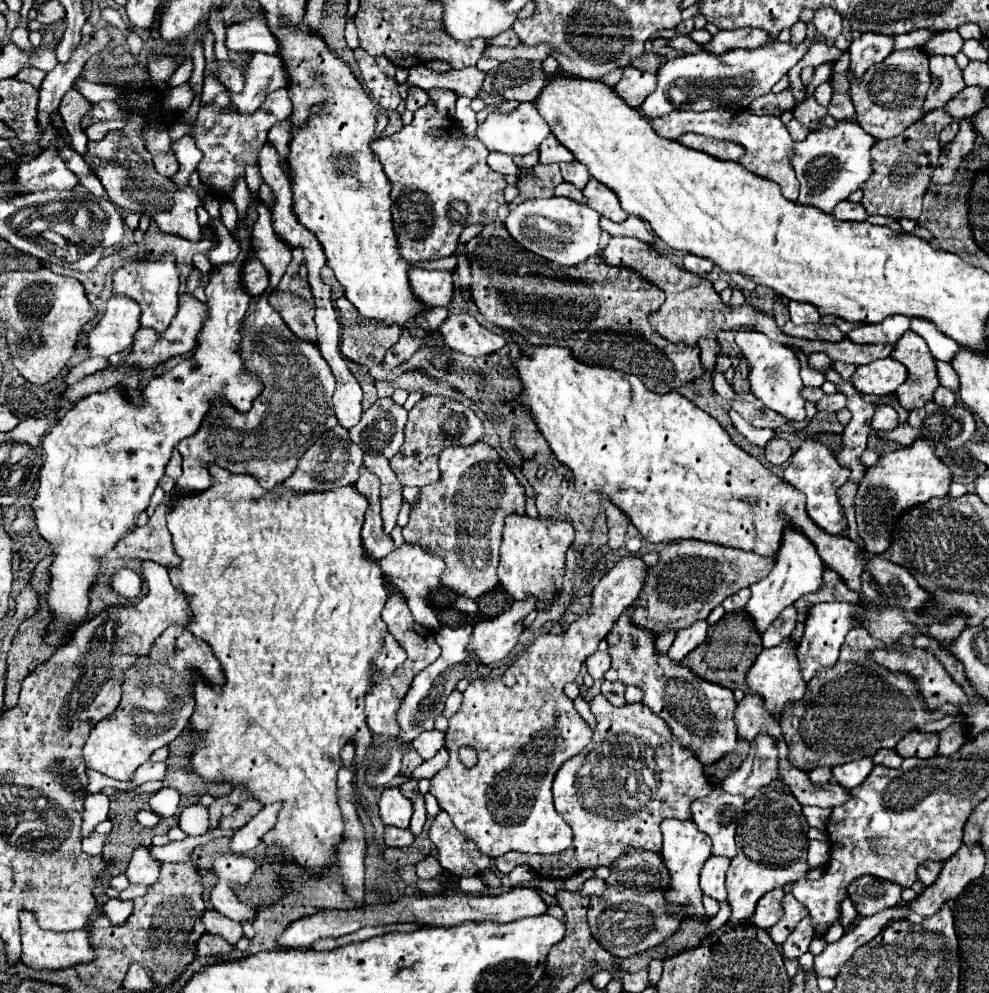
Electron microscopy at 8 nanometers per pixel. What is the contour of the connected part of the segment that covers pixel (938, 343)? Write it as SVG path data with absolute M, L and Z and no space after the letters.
M912 318L910 330L926 340L926 344L930 346L930 352L936 360L952 362L954 356L960 352L960 346L956 342L952 342L952 338L940 334L940 330L936 330L936 326L932 326L932 322L928 322L928 320Z

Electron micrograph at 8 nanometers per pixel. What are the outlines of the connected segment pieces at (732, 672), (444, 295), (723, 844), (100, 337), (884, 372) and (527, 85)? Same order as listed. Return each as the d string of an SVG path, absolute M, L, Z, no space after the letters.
M746 612L724 614L724 618L720 622L716 622L714 626L708 628L706 640L696 650L692 650L682 662L688 668L692 668L692 672L696 672L706 682L720 684L720 686L730 688L730 690L740 688L742 692L748 692L744 676L746 676L746 670L752 666L752 662L756 660L756 656L762 650L764 648L762 648L760 634L756 632L756 628L750 622L750 618L748 618Z
M410 270L410 284L414 294L428 306L448 306L454 294L454 276L448 270Z
M716 786L708 798L692 804L692 820L700 832L710 836L714 856L734 858L738 854L734 834L744 804L746 800L742 796L724 794L720 786Z
M112 296L108 300L102 320L88 334L88 346L90 346L88 354L108 358L116 352L122 352L124 348L132 346L132 340L134 340L134 334L138 328L140 328L140 304L128 296Z
M876 360L866 366L858 366L856 372L852 374L852 386L862 392L862 394L876 394L876 396L886 396L896 392L900 384L908 378L906 368L892 360Z
M508 60L502 62L496 70L486 74L486 82L482 90L490 94L500 94L506 100L516 102L534 102L544 88L548 74L542 70L542 62L538 60Z

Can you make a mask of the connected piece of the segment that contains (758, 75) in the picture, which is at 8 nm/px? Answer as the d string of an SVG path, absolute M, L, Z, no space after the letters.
M812 40L806 42L772 42L770 46L760 46L756 50L730 50L728 54L716 56L708 52L678 56L668 60L658 70L658 88L650 94L642 110L648 118L666 116L672 110L732 110L732 108L748 108L752 100L768 94L772 86L792 68L798 60L808 52Z

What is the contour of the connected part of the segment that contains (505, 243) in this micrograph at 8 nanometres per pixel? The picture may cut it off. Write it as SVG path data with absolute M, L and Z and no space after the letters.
M500 220L484 226L484 230L468 242L466 250L472 264L472 300L488 322L502 326L504 330L514 330L536 346L556 344L570 348L578 362L616 368L630 374L634 372L648 386L648 390L656 394L672 392L706 374L700 364L698 346L684 346L682 342L672 344L648 324L648 316L662 306L664 292L656 284L644 280L632 268L608 266L598 256L592 256L578 266L558 266L524 250L516 240L510 238Z

